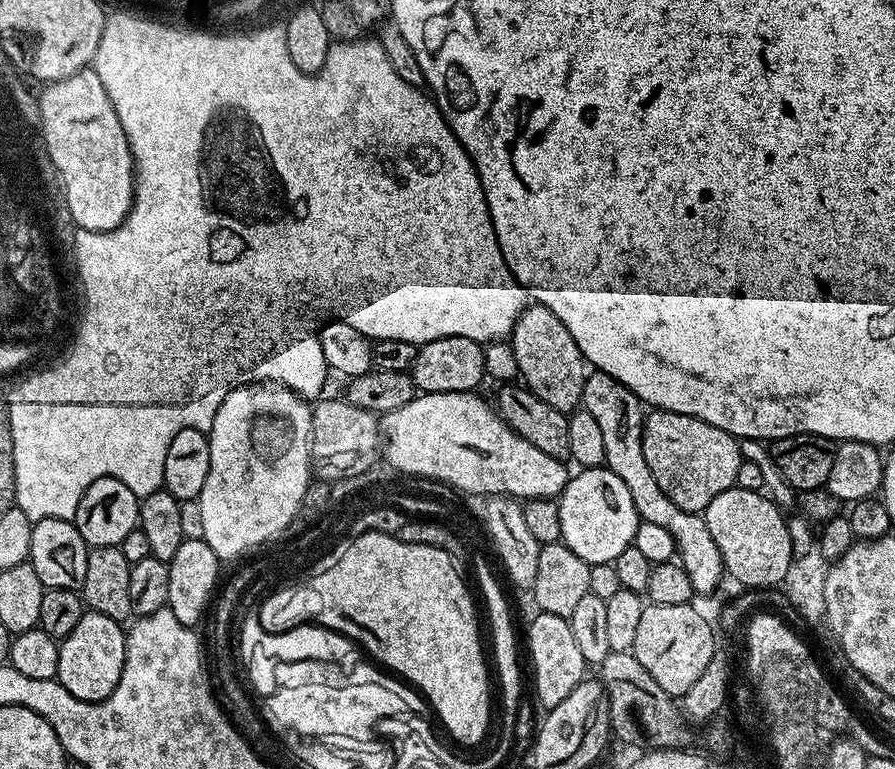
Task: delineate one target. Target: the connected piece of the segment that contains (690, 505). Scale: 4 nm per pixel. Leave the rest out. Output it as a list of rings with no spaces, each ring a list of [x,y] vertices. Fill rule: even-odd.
[[[652,410],[645,415],[644,429],[642,430],[642,454],[646,456],[646,466],[650,466],[650,474],[654,474],[654,482],[658,482],[658,486],[662,486],[662,490],[666,494],[666,498],[670,498],[670,502],[674,502],[674,506],[678,506],[687,512],[703,513],[706,506],[710,506],[710,502],[714,502],[714,498],[718,498],[718,494],[722,494],[722,490],[733,487],[738,478],[738,468],[742,461],[740,454],[740,440],[731,436],[726,430],[718,430],[718,426],[710,426],[710,422],[702,422],[698,418],[694,418],[690,414],[678,414],[677,412],[662,412]]]

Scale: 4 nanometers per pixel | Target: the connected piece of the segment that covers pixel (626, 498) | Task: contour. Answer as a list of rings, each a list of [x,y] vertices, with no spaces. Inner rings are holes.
[[[606,466],[585,468],[569,479],[558,497],[562,518],[561,541],[587,564],[611,564],[622,550],[633,547],[640,515],[636,513],[626,482]]]

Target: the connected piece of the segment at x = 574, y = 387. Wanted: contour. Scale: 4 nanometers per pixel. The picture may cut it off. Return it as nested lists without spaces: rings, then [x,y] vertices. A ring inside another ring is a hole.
[[[532,302],[521,314],[510,337],[514,358],[518,358],[519,379],[546,406],[571,414],[581,407],[586,375],[586,361],[578,342],[570,338],[570,330],[558,322],[558,317],[546,306]],[[525,380],[525,381],[524,381]]]

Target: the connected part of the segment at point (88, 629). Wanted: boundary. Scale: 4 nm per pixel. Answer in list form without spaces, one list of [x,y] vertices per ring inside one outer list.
[[[85,611],[82,622],[74,626],[74,631],[65,640],[59,641],[56,679],[62,686],[66,686],[66,690],[70,690],[70,694],[74,694],[74,698],[105,700],[114,690],[114,686],[118,686],[118,678],[122,678],[126,654],[125,635],[121,621],[106,618],[106,614]]]

